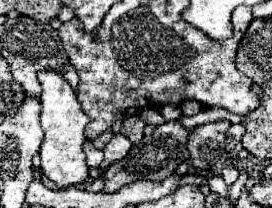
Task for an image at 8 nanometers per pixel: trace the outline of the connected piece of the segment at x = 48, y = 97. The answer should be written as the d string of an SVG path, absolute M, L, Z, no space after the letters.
M45 70L39 72L39 82L41 82L41 126L45 130L45 140L41 146L41 172L52 180L58 189L65 189L75 184L81 184L89 176L89 168L85 164L85 154L83 154L83 144L85 144L85 126L89 124L89 116L81 110L81 104L69 86L69 82L53 72Z

